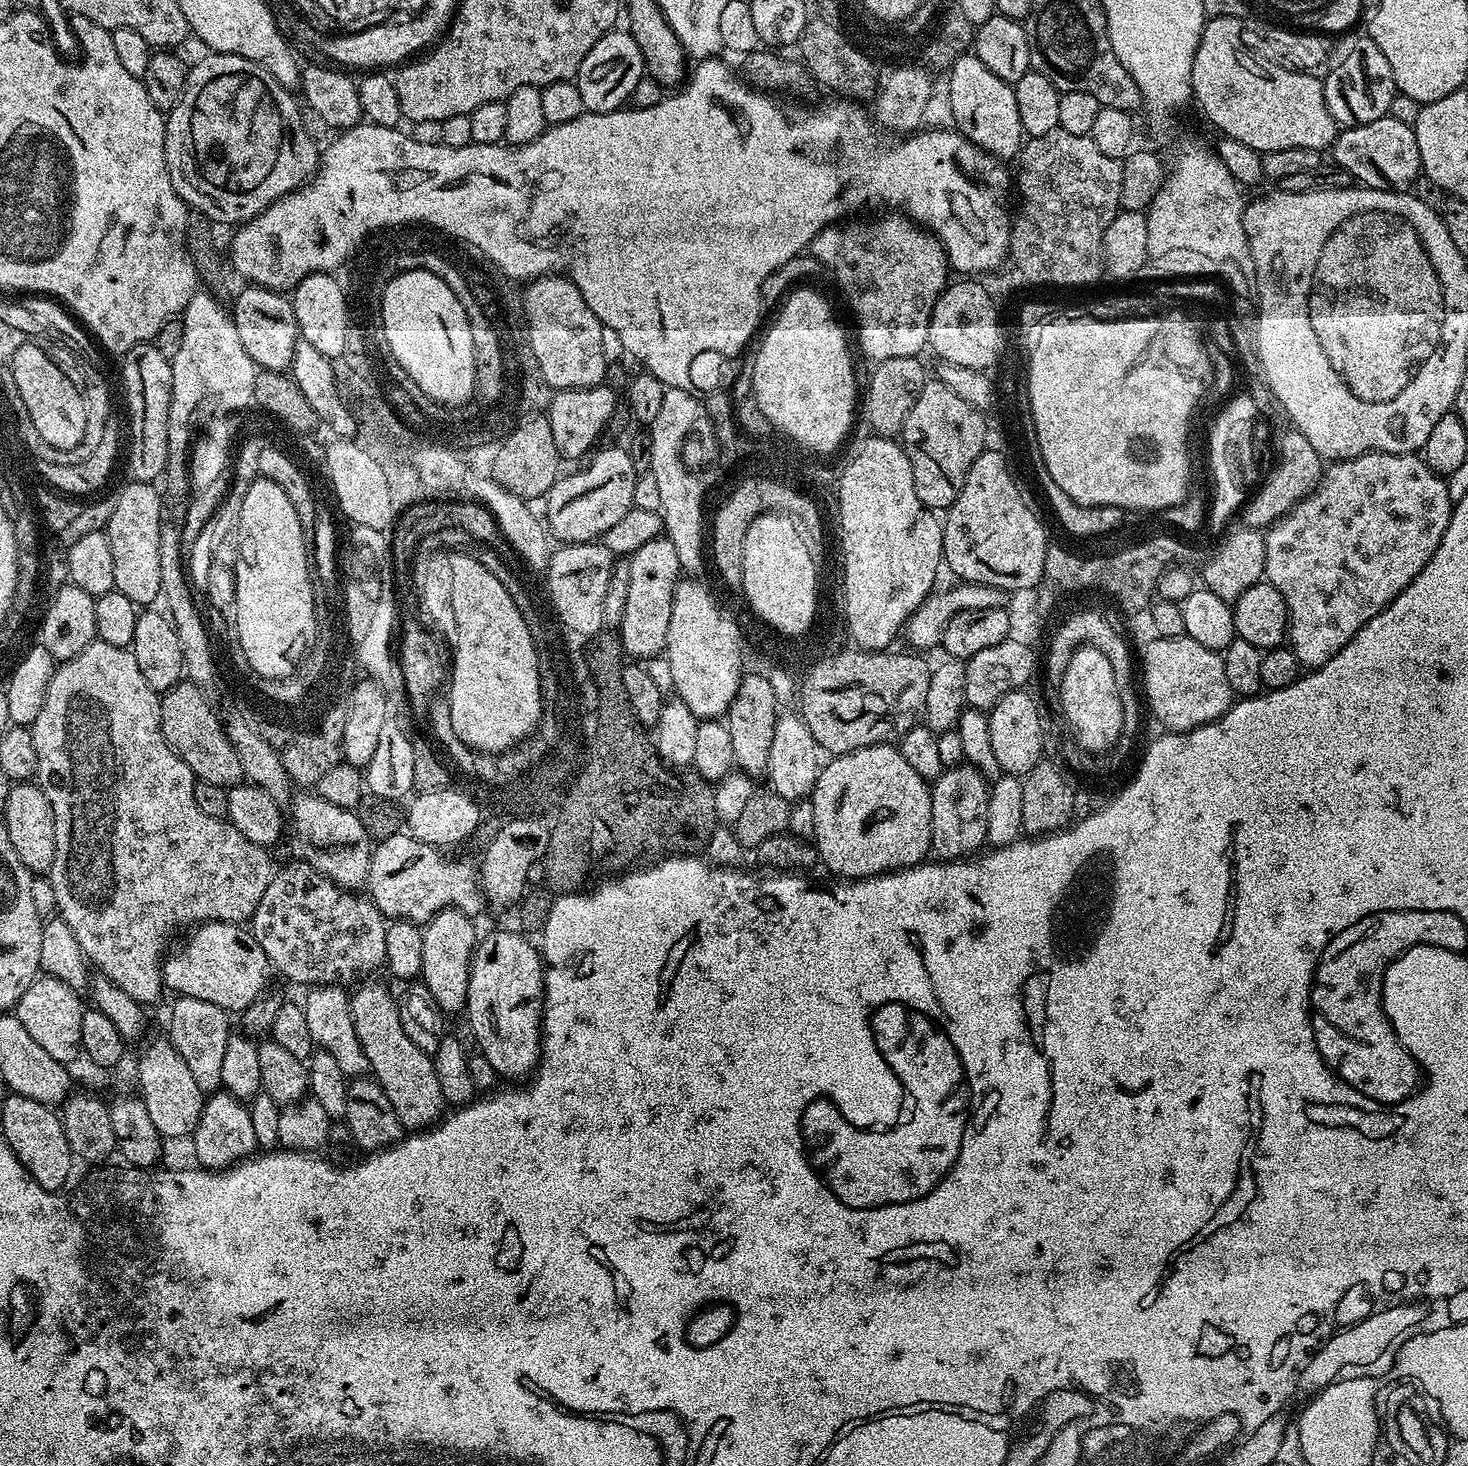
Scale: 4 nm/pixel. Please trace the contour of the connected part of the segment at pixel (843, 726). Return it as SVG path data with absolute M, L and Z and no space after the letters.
M852 646L849 652L838 652L842 650L836 650L831 653L828 659L824 661L824 664L820 664L815 671L808 674L803 673L802 679L798 684L798 707L799 713L802 715L806 726L810 730L810 734L817 740L818 745L825 748L828 754L832 756L841 756L847 752L853 752L859 748L865 748L871 744L892 744L899 741L900 737L905 736L909 730L917 727L921 723L924 707L926 706L926 690L930 690L930 674L932 668L930 664L927 664L923 660L923 655L913 654L908 652L892 652L893 650L861 650L859 647Z

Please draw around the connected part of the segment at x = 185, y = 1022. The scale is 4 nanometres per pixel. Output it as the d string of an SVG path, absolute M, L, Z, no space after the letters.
M179 995L170 1012L170 1022L166 1038L174 1046L179 1056L190 1069L195 1082L205 1092L215 1091L220 1085L223 1055L226 1042L232 1035L228 1024L229 1013L224 1008L205 1002L200 998Z

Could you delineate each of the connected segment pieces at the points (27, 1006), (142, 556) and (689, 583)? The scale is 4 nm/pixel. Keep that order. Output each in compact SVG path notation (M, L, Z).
M47 974L37 975L26 994L17 1002L14 1014L22 1026L26 1026L30 1038L50 1054L60 1064L71 1065L71 1060L81 1055L80 1039L82 1038L82 1014L85 1005L80 1005L81 993L77 989L58 982L58 978Z
M128 482L115 497L114 514L106 529L110 538L110 550L114 558L114 589L126 594L137 606L152 606L161 599L162 582L159 565L159 532L162 525L160 511L164 504L160 492L152 482Z
M681 579L676 586L670 610L670 630L666 634L664 652L670 660L675 691L685 700L697 718L720 718L745 675L746 647L740 641L740 628L720 609L699 579Z

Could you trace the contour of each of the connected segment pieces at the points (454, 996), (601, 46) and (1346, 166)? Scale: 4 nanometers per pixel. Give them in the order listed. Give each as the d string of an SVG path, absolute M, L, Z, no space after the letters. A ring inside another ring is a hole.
M443 908L435 918L423 925L422 983L429 988L434 1002L444 1014L465 1011L468 1003L468 983L474 949L478 943L473 917L458 908Z
M613 30L590 46L590 54L586 54L578 66L575 84L582 96L585 112L614 112L631 101L635 86L645 76L644 55L638 42L634 42L632 33Z
M1383 116L1374 122L1365 124L1354 124L1345 127L1336 137L1330 149L1330 155L1336 159L1337 169L1349 172L1353 181L1359 182L1363 187L1371 188L1377 193L1389 192L1395 194L1411 189L1412 183L1416 180L1416 175L1421 175L1420 155L1418 154L1418 138L1415 127L1406 122L1398 122L1393 116Z

